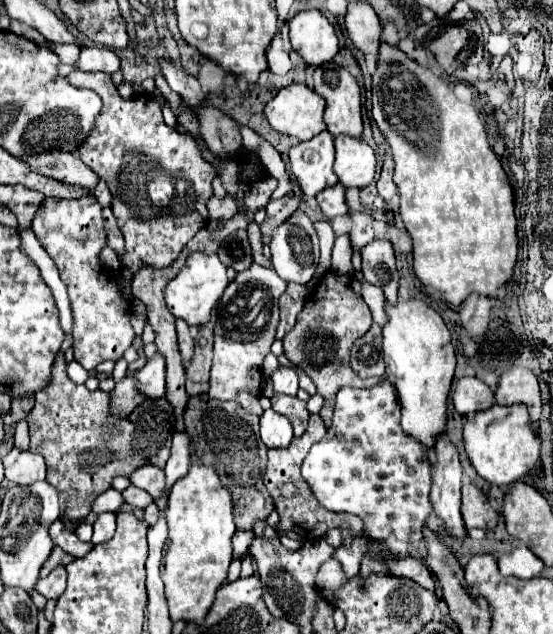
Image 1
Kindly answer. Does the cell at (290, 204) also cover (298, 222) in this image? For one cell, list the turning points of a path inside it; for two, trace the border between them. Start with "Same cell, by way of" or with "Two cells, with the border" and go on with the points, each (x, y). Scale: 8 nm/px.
Two cells, with the border (269, 245), (273, 231), (282, 222), (284, 222), (284, 220), (287, 220), (294, 212), (296, 212), (296, 210), (299, 210)

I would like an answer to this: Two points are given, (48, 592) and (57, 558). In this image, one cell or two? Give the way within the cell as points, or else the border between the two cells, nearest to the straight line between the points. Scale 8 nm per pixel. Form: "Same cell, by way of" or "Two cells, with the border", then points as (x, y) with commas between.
Two cells, with the border (39, 577), (48, 576), (48, 574), (51, 574), (52, 570), (57, 569), (58, 566), (65, 567)

